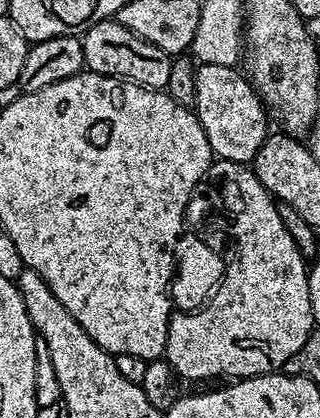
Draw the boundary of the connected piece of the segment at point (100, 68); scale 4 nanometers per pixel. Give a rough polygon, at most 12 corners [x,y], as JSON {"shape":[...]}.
{"shape":[[113,18],[81,36],[86,67],[163,90],[171,56]]}

